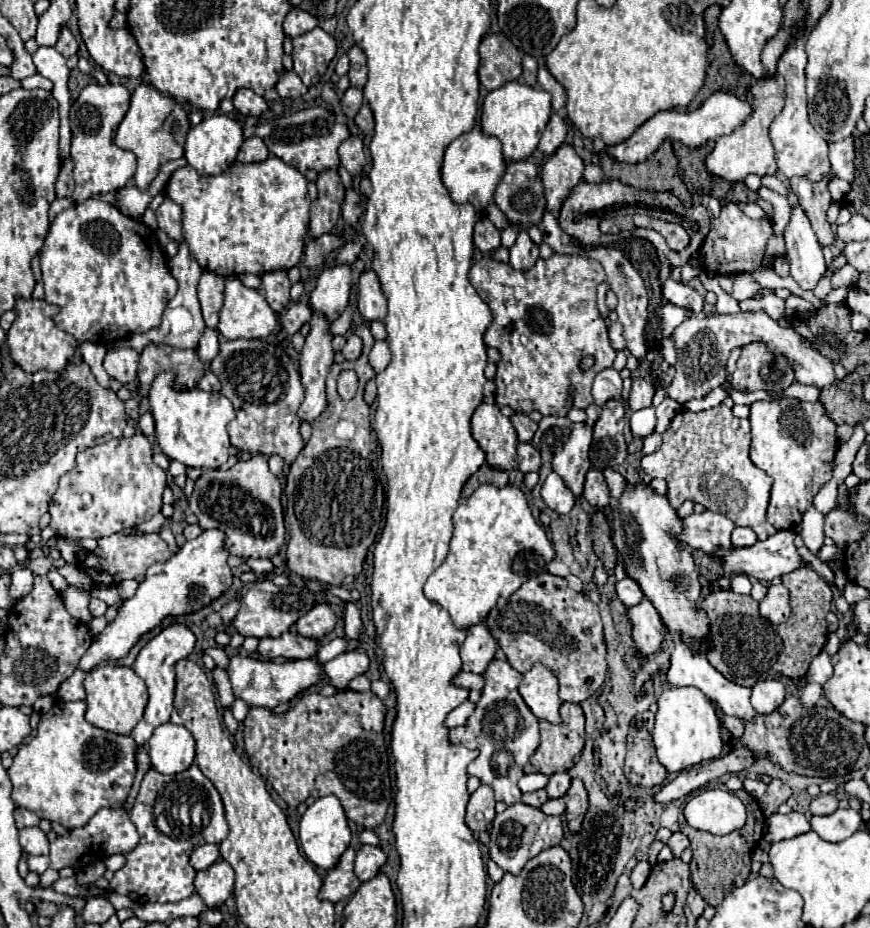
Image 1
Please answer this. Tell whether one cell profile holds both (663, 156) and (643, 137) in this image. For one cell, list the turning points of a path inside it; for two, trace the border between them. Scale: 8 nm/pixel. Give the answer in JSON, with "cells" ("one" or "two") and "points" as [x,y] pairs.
{"cells":"two","points":[[604,151],[612,157],[612,160],[635,164],[646,161],[663,141],[671,140],[672,142]]}

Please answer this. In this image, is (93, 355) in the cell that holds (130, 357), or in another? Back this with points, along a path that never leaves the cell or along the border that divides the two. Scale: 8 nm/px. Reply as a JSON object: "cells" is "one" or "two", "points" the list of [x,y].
{"cells":"two","points":[[109,349],[108,353],[105,355],[103,365],[105,371],[110,375],[110,378]]}

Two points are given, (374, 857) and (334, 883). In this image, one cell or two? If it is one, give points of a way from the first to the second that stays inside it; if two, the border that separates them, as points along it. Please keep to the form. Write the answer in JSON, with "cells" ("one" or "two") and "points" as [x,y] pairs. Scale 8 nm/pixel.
{"cells":"two","points":[[356,850],[354,860],[354,872],[355,875],[359,878],[359,881],[362,882]]}

